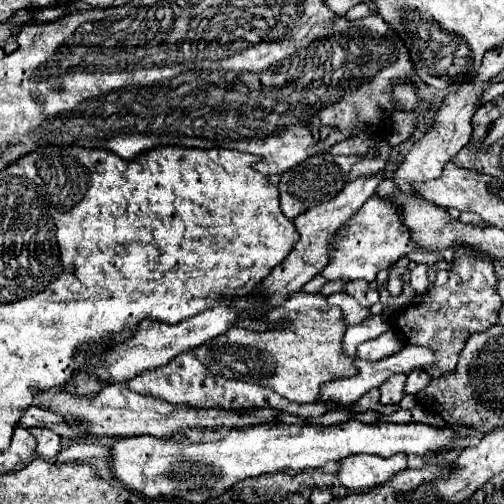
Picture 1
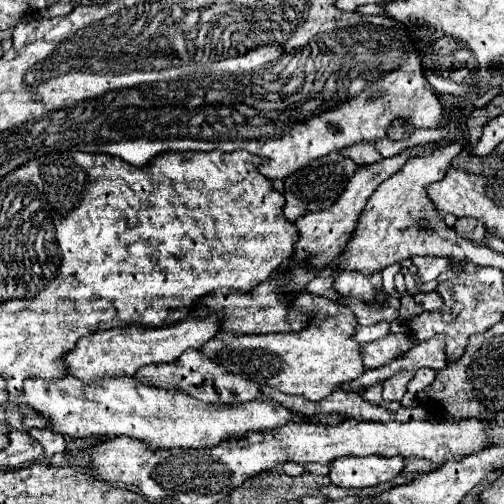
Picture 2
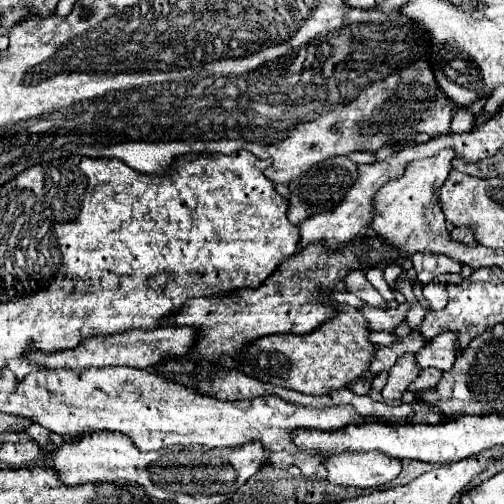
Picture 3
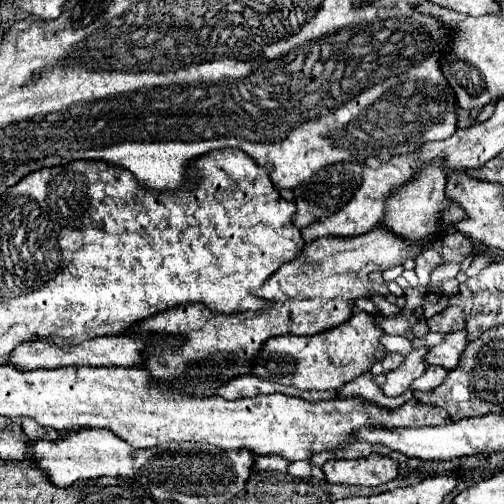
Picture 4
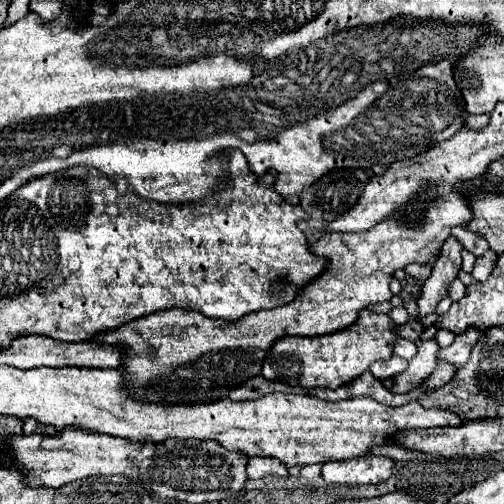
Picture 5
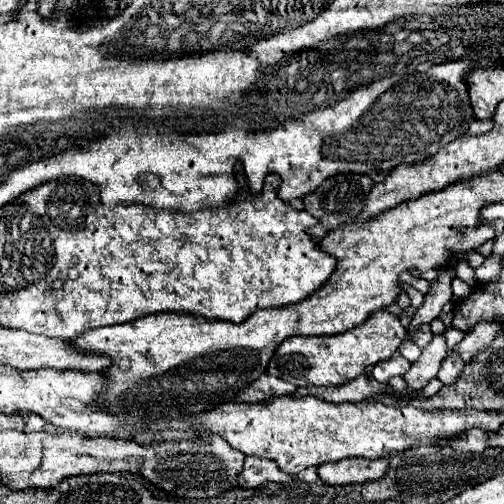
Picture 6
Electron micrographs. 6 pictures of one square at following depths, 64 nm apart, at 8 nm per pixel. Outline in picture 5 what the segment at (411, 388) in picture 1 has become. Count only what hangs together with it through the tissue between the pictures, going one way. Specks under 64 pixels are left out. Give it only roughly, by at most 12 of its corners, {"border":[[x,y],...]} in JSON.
{"border":[[438,360],[424,390],[440,388],[452,380],[456,368]]}

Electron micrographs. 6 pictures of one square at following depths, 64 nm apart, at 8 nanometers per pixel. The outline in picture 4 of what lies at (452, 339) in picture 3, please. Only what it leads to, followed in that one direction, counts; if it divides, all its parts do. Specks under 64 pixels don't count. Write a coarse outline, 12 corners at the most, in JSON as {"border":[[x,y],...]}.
{"border":[[466,332],[446,334],[428,350],[428,364],[454,370],[464,352]]}

